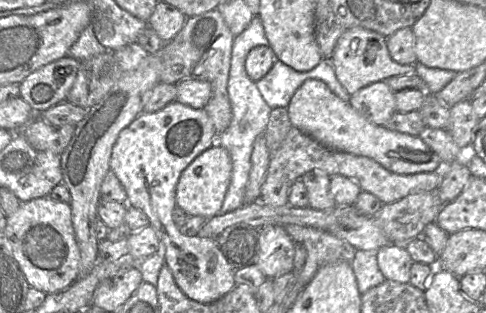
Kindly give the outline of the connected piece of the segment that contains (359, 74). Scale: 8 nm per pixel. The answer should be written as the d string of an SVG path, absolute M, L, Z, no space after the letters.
M359 26L347 29L338 38L331 55L331 63L337 79L349 95L353 95L371 83L384 81L391 76L416 73L414 64L399 64L391 58L386 39L387 37L375 31Z

